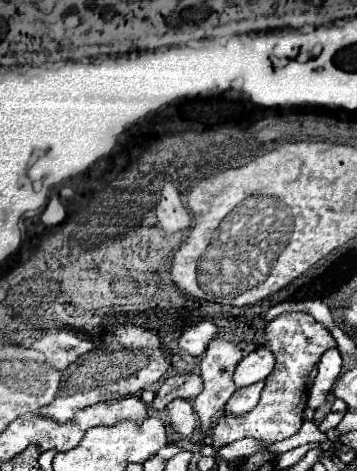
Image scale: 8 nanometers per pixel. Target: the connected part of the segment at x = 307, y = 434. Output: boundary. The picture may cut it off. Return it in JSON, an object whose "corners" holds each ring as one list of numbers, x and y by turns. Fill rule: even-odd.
{"corners":[[305,422,295,436,271,444,271,446,269,446,269,452,273,452,273,454,283,454,283,452,293,450,293,448,297,448,297,446,311,444,311,442,325,442,325,440,327,440,327,436,325,436,313,422]]}

